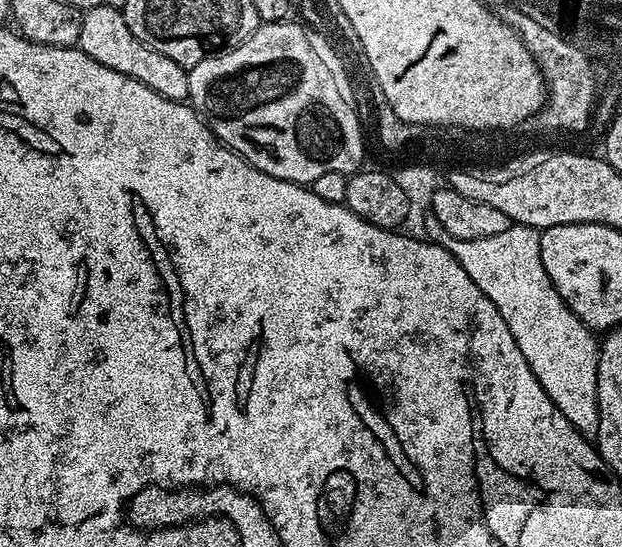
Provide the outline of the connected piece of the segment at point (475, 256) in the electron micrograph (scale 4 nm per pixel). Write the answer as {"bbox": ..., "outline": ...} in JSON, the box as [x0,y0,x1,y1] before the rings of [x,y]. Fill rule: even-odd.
{"bbox":[423,215,599,439],"outline":[[[427,215],[423,221],[426,240],[445,247],[465,267],[465,275],[481,287],[481,291],[501,311],[501,319],[505,319],[505,327],[517,339],[517,347],[521,347],[521,355],[525,355],[525,363],[537,375],[537,383],[545,387],[545,395],[553,399],[557,411],[577,427],[582,437],[595,439],[599,436],[599,404],[597,403],[597,363],[599,362],[599,346],[596,334],[587,328],[587,324],[573,312],[557,295],[557,287],[545,275],[545,263],[541,263],[540,230],[531,229],[527,225],[511,224],[507,231],[488,238],[465,239],[454,238],[432,215]]]}

